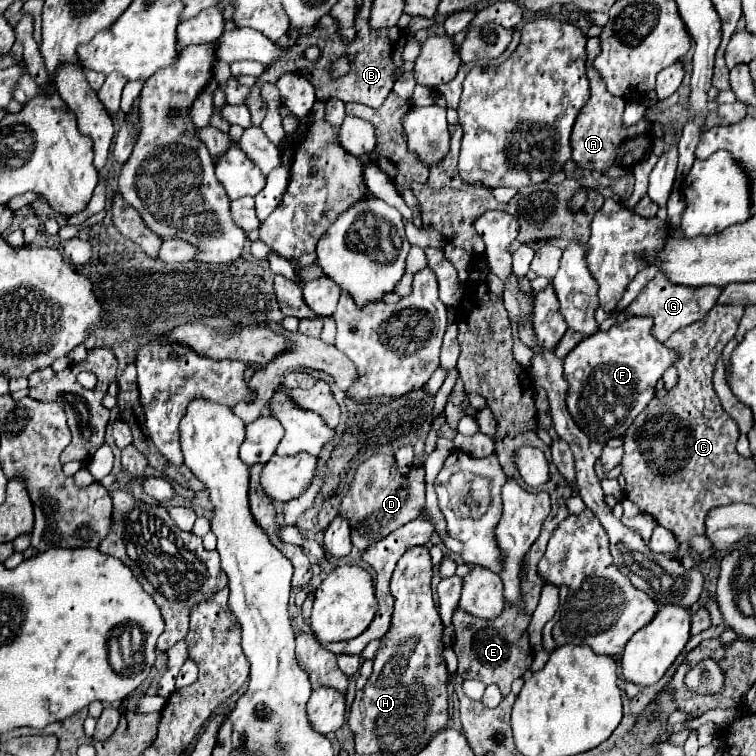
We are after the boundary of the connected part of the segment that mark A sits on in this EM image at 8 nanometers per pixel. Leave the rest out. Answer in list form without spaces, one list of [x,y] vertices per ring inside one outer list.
[[[598,37],[588,39],[586,51],[588,51],[586,71],[588,71],[588,79],[590,79],[590,99],[586,101],[582,111],[578,113],[574,129],[572,129],[572,137],[570,137],[570,141],[572,141],[572,159],[580,167],[588,167],[592,171],[606,173],[616,163],[616,149],[620,149],[620,141],[630,141],[630,137],[638,137],[638,135],[646,133],[648,123],[640,121],[632,127],[624,125],[624,121],[622,121],[624,99],[612,97],[612,93],[608,93],[608,89],[604,89],[604,81],[600,81],[600,73],[596,73],[596,69],[592,69],[592,65],[590,65],[596,59],[596,53],[600,53]]]

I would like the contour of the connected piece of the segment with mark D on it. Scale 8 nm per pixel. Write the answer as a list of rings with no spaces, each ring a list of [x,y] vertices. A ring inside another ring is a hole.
[[[374,455],[366,459],[358,471],[350,489],[342,501],[340,513],[350,519],[354,545],[364,551],[368,545],[384,539],[388,533],[396,531],[404,523],[420,517],[424,507],[424,471],[416,467],[398,467],[390,455]]]

